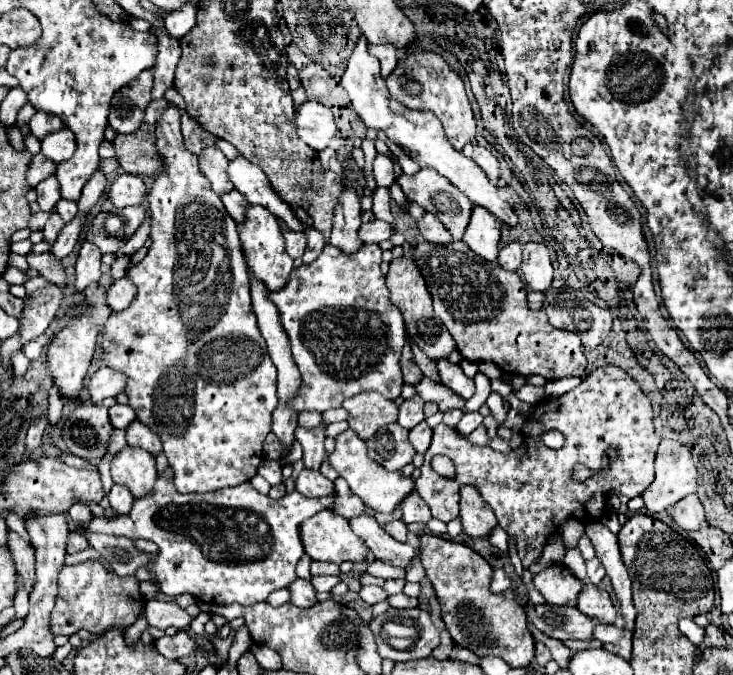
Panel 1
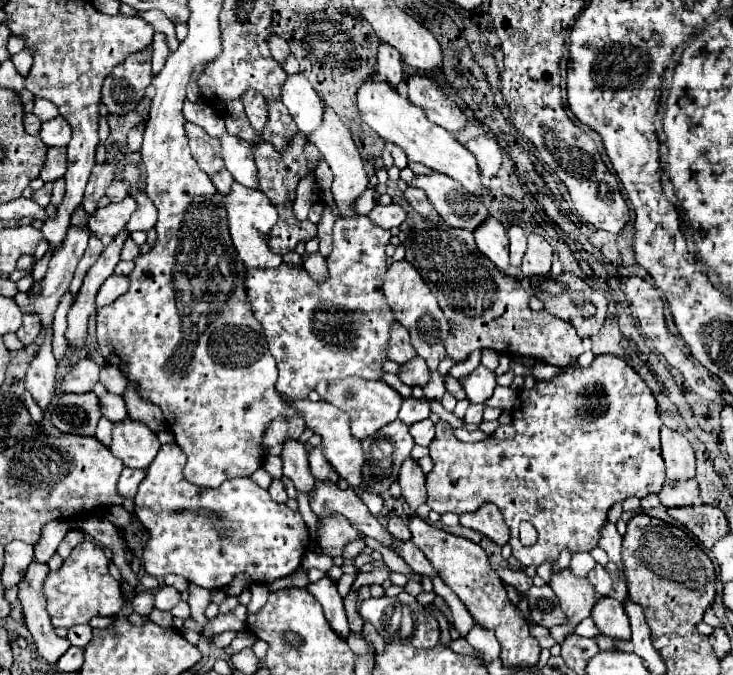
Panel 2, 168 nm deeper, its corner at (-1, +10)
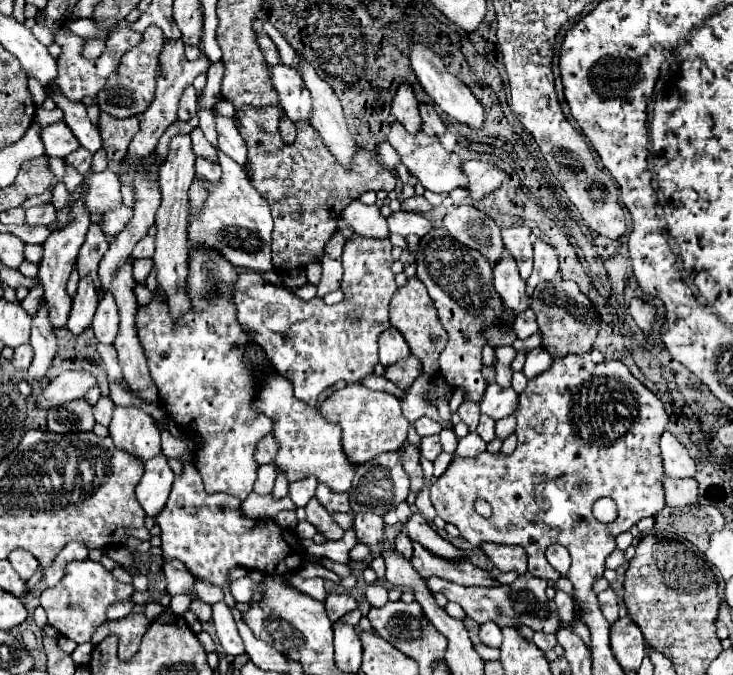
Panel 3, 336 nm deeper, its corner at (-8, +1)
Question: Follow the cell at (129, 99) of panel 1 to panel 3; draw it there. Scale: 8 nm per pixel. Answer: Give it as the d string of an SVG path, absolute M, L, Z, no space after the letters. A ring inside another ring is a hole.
M150 25L146 27L146 31L142 33L142 45L136 45L134 49L130 49L128 53L124 53L122 61L120 61L120 69L114 71L108 77L106 87L102 89L102 93L98 93L98 107L100 111L110 113L112 117L118 119L126 119L126 117L136 117L142 115L148 105L154 99L154 89L156 89L156 69L158 69L158 55L164 47L164 35L162 29Z

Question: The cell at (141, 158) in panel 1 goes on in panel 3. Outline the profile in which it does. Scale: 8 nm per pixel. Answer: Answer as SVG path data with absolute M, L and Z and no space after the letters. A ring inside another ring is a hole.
M100 113L100 135L104 139L104 149L112 161L122 161L132 137L138 133L138 117L114 119L108 113Z

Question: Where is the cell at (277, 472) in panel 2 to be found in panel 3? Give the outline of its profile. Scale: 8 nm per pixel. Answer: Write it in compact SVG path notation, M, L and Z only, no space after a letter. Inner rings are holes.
M314 476L306 477L306 479L300 479L300 481L292 481L288 485L288 497L294 501L296 507L304 507L308 503L308 499L314 495L316 491L316 485L318 485L318 479Z

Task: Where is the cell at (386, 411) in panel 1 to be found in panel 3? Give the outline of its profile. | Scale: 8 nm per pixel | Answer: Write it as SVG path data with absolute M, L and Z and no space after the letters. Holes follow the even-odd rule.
M360 383L346 385L344 389L332 393L320 407L320 413L342 427L342 445L350 461L362 465L366 461L372 461L380 453L386 453L390 449L400 449L406 441L408 435L408 419L402 415L400 399L382 393L382 391L372 391Z

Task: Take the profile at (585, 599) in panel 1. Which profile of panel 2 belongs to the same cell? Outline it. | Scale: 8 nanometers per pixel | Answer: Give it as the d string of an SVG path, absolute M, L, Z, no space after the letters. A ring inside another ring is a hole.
M609 596L597 600L591 618L603 636L609 636L615 642L617 640L631 640L629 618L625 614L623 604L619 604L617 600L613 600Z

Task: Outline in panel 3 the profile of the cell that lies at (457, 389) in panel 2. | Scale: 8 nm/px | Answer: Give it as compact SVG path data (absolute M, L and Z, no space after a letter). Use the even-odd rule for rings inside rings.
M464 401L460 407L458 407L458 415L460 419L470 427L470 431L476 429L478 425L478 417L480 417L480 409L474 401Z

